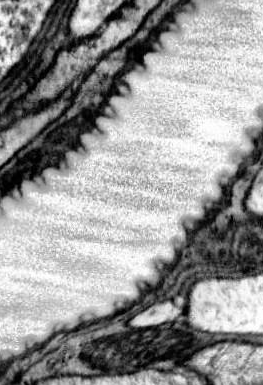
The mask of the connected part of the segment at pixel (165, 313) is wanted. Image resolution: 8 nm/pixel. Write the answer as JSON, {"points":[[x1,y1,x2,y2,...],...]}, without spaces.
{"points":[[172,299,148,305,138,315,134,315,128,321,128,325,132,329,150,329,150,327,158,327,164,323,174,323,180,315,184,315,184,305,186,303,174,303]]}

